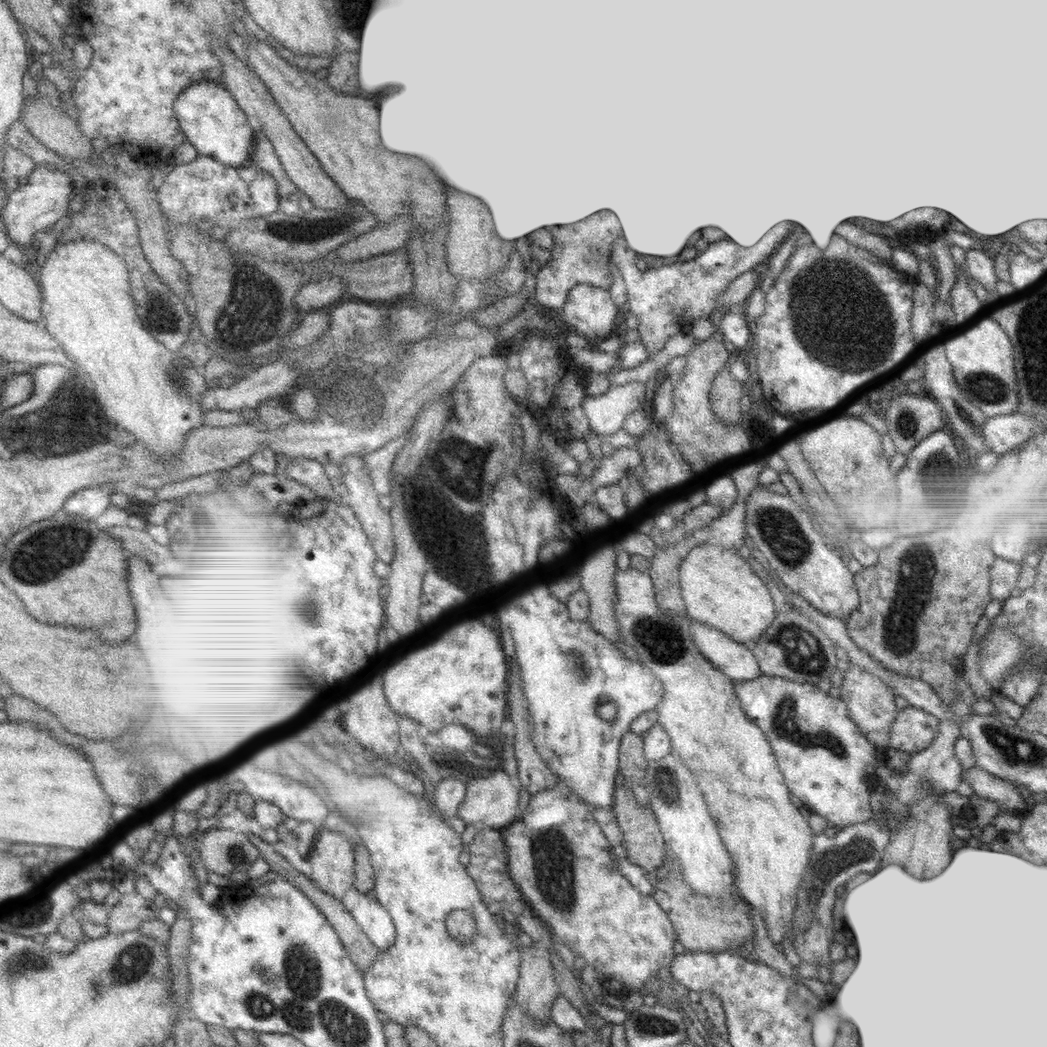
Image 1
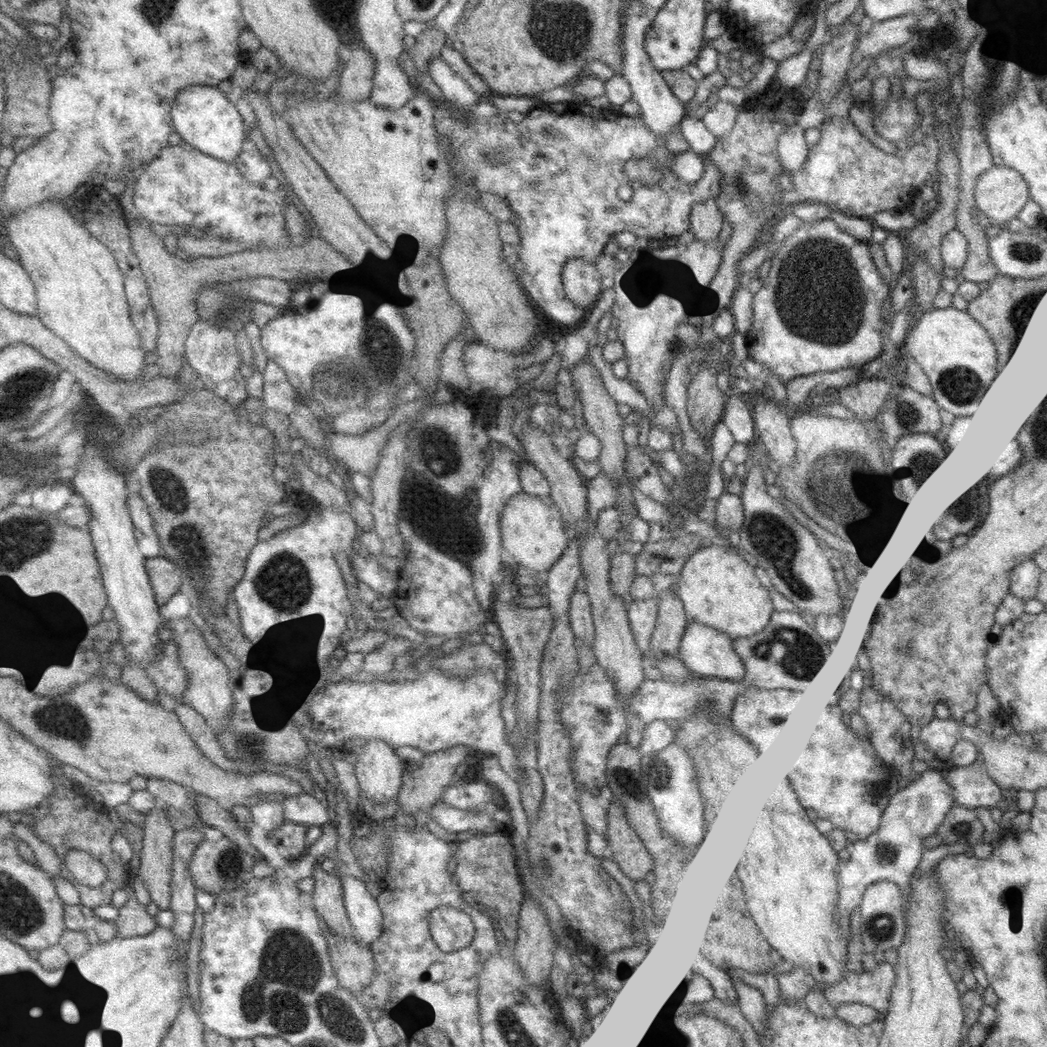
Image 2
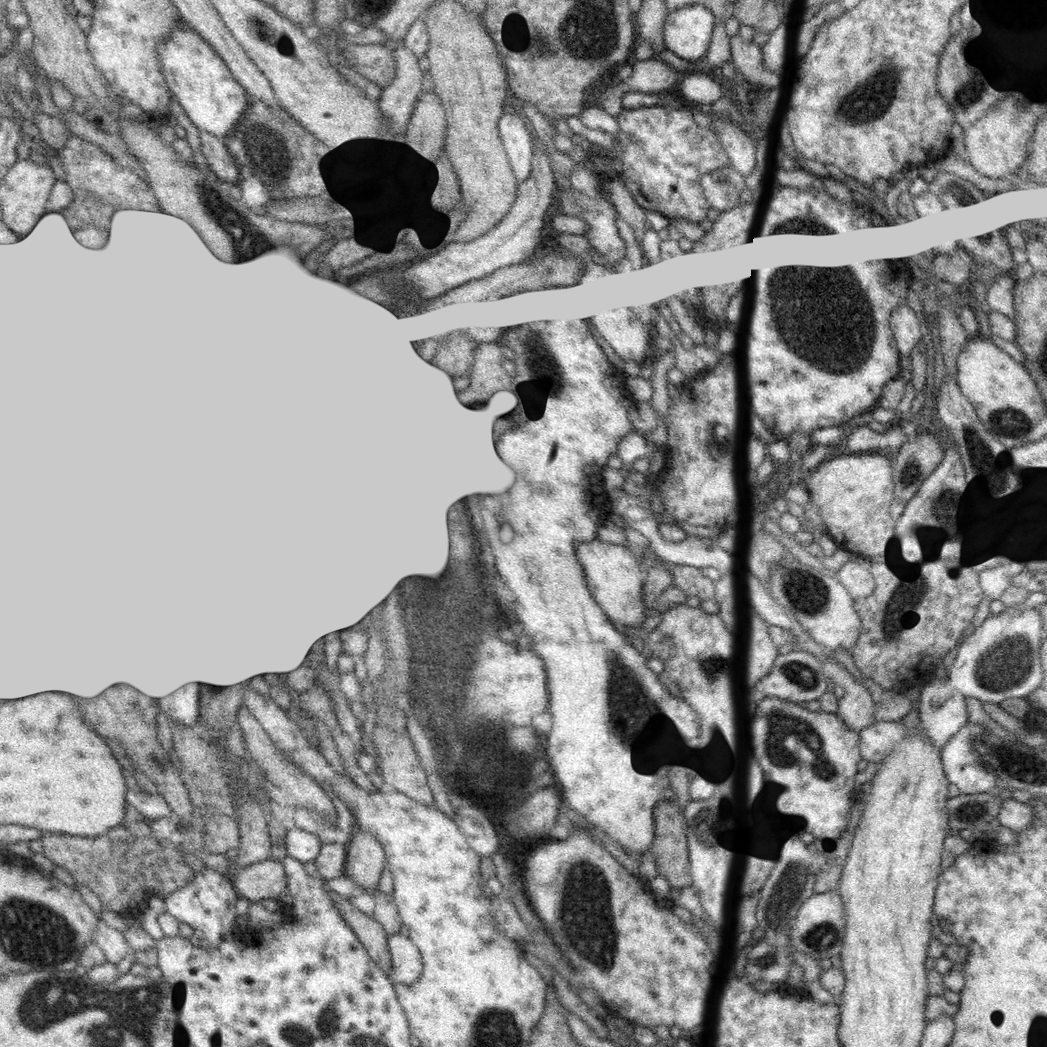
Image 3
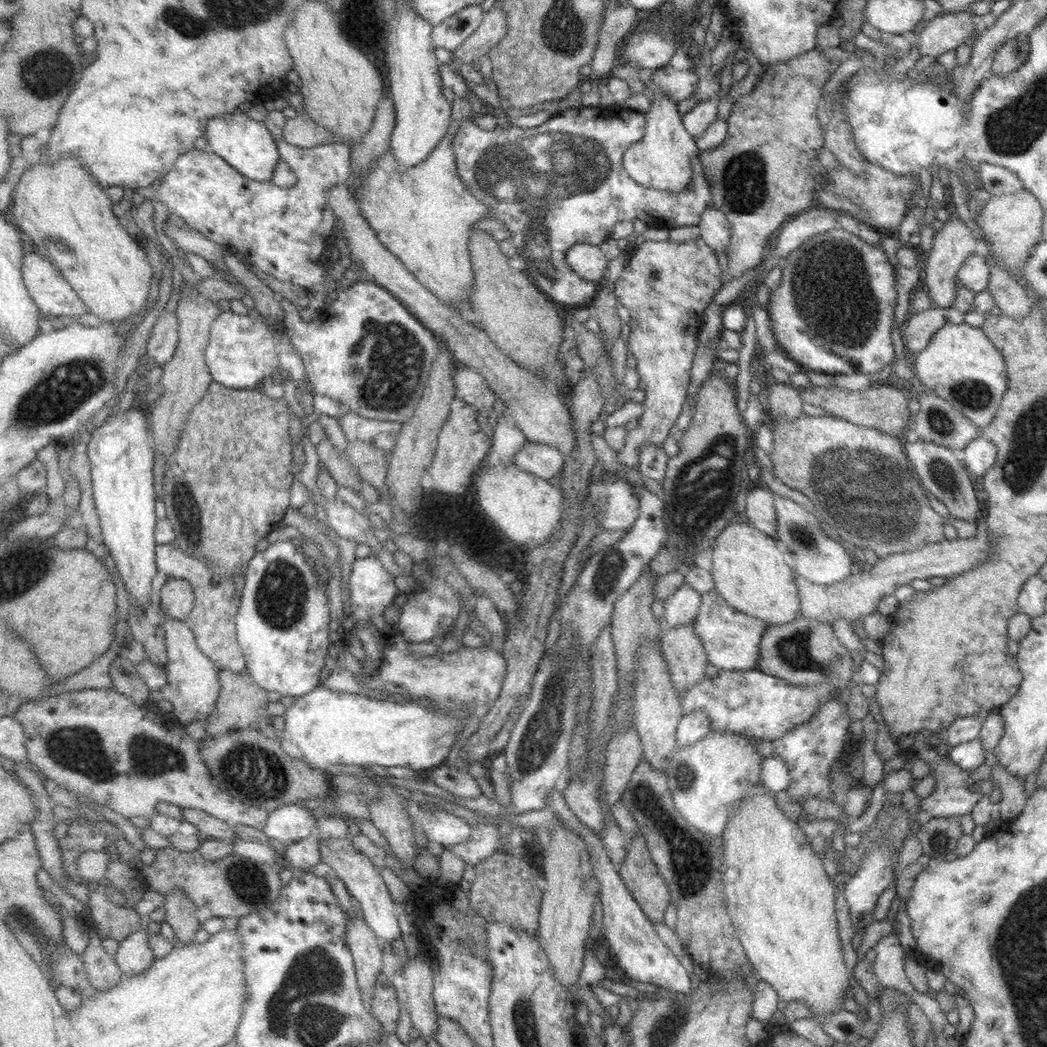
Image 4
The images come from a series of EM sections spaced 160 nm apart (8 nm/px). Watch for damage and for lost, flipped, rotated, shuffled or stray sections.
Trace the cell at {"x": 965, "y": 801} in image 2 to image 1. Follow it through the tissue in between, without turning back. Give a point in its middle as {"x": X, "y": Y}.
{"x": 983, "y": 784}

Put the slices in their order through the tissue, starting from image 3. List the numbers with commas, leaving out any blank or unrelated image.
3, 1, 2, 4

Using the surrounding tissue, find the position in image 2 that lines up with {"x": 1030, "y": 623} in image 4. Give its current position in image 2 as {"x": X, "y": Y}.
{"x": 1011, "y": 623}

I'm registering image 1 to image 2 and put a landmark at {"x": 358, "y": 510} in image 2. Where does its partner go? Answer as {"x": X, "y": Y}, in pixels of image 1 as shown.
{"x": 377, "y": 534}

